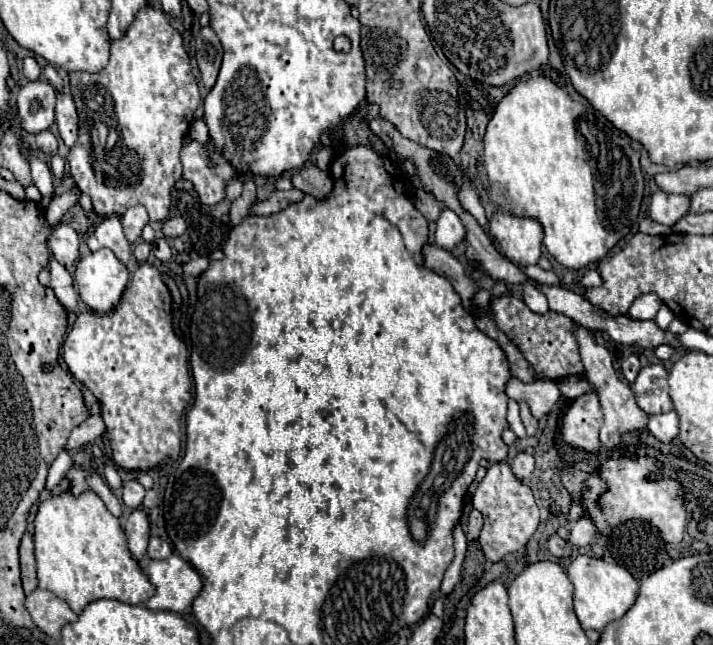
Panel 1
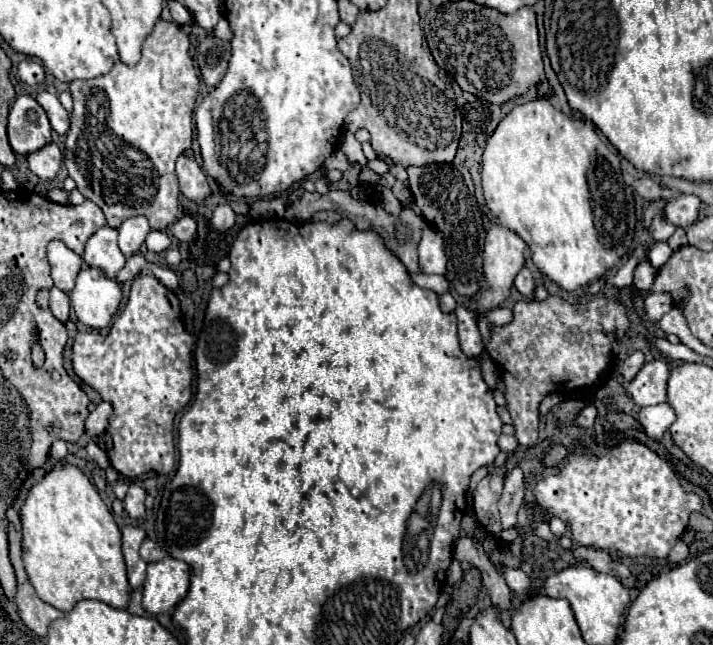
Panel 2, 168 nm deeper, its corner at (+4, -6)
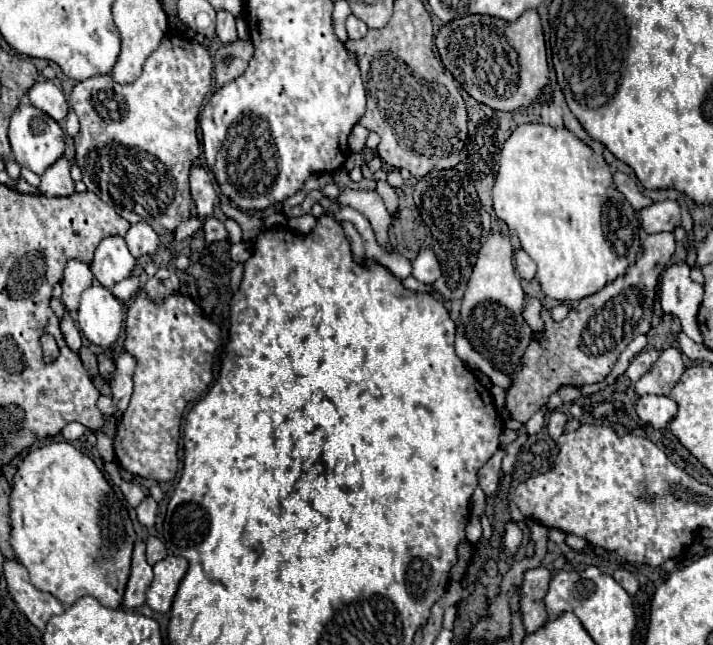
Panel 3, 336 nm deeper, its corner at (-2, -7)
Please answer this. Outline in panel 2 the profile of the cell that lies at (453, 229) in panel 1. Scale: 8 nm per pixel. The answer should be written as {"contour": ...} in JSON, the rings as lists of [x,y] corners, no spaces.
{"contour":[[[425,226],[419,242],[419,270],[423,274],[445,274],[447,256],[443,252],[443,240],[437,230]]]}

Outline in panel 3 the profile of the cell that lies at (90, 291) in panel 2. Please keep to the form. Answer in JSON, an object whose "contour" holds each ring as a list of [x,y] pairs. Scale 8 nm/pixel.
{"contour":[[[93,283],[81,295],[77,323],[91,343],[103,349],[113,347],[123,325],[123,305],[109,289]]]}

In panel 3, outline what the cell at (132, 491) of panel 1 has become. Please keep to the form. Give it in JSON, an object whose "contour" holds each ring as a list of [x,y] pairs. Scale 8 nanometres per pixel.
{"contour":[[[145,495],[145,499],[137,507],[137,519],[139,519],[139,523],[145,525],[145,527],[153,527],[155,513],[157,513],[157,503],[151,499],[151,495]]]}

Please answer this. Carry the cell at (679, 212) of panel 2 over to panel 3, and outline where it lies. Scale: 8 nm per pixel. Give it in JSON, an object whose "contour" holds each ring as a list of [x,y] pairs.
{"contour":[[[661,201],[653,203],[651,207],[641,209],[639,213],[641,225],[647,233],[659,233],[659,231],[675,231],[675,227],[681,225],[681,209],[677,201]]]}

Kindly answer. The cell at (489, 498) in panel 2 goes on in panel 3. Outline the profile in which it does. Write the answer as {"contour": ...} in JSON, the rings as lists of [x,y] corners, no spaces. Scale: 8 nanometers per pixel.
{"contour":[[[497,451],[479,471],[479,487],[485,491],[487,497],[493,497],[499,487],[499,473],[501,473],[501,459],[503,453]]]}

